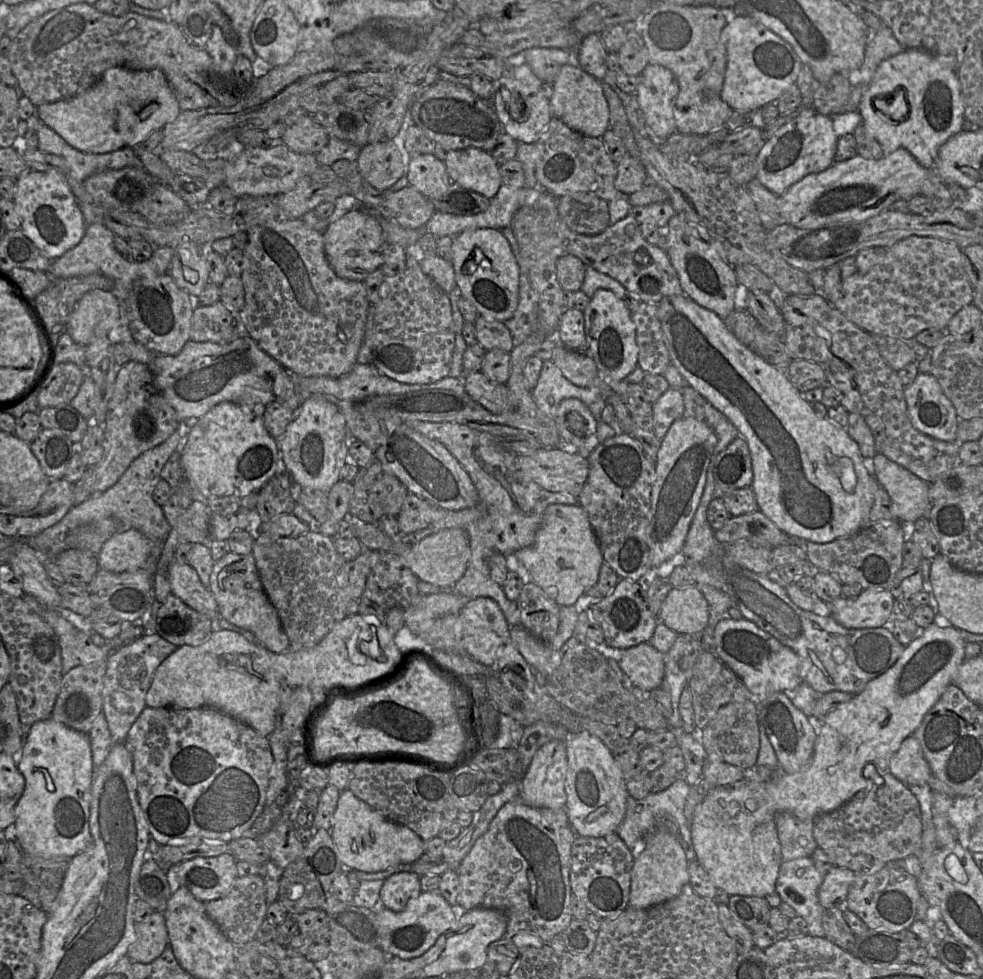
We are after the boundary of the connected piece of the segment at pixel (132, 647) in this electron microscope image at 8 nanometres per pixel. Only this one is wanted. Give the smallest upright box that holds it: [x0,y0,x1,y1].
[102,634,177,743]

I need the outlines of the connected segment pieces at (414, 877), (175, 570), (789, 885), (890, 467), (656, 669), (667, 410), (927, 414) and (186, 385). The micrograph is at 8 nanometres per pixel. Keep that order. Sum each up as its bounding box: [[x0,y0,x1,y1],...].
[[380,871,420,912],[168,561,219,621],[775,857,825,938],[873,453,931,524],[618,642,664,693],[652,387,684,441],[904,373,959,441],[149,336,296,423]]

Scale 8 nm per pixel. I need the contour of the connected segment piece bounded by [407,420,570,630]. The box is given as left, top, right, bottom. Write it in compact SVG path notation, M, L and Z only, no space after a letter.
M416 420L407 424L428 438L441 442L468 473L479 495L479 503L476 506L448 511L440 519L420 529L424 535L447 528L463 529L469 539L471 555L465 573L451 588L439 588L418 580L419 593L432 595L441 591L451 591L470 599L490 598L502 610L510 630L510 627L519 625L516 602L508 600L502 587L490 578L488 558L496 552L513 555L517 550L532 545L546 507L550 504L570 505L564 501L565 493L557 492L557 495L552 495L551 491L545 490L534 482L524 482L513 478L513 464L517 454L506 451L500 444L500 439L487 432L453 422Z

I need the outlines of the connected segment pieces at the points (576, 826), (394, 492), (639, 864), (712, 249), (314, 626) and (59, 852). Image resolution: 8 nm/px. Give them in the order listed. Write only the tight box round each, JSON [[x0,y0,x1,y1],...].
[[565,731,629,837],[348,460,410,524],[629,827,689,908],[665,213,737,319],[252,530,379,649],[15,717,93,858]]

